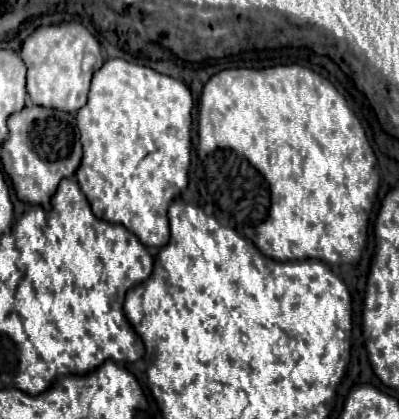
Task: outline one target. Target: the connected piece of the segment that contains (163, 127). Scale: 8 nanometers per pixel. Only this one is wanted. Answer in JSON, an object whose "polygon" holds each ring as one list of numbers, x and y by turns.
{"polygon":[[108,59,92,79,88,103,76,113,80,141,84,147,82,165,76,181,90,201,98,219,120,223,134,233,146,247,164,247,170,237,168,207,188,187,190,147,192,147,192,95,184,83,160,75,150,67,134,65,124,59]]}

